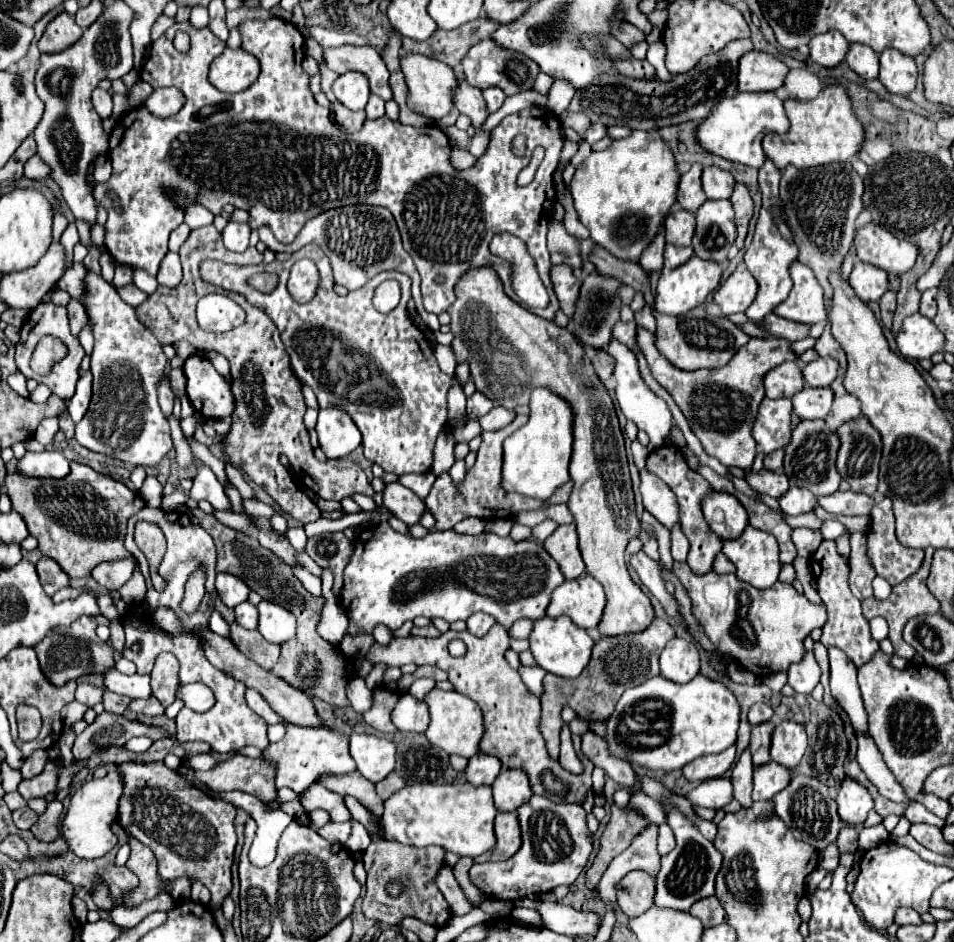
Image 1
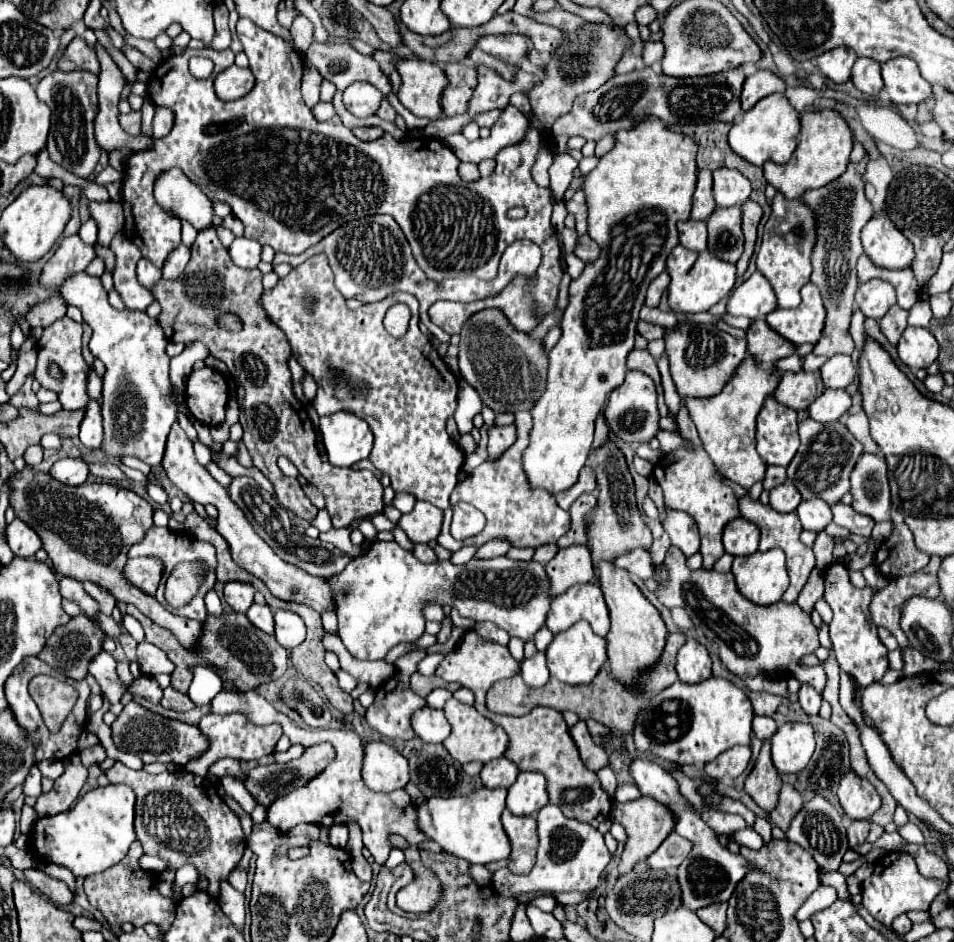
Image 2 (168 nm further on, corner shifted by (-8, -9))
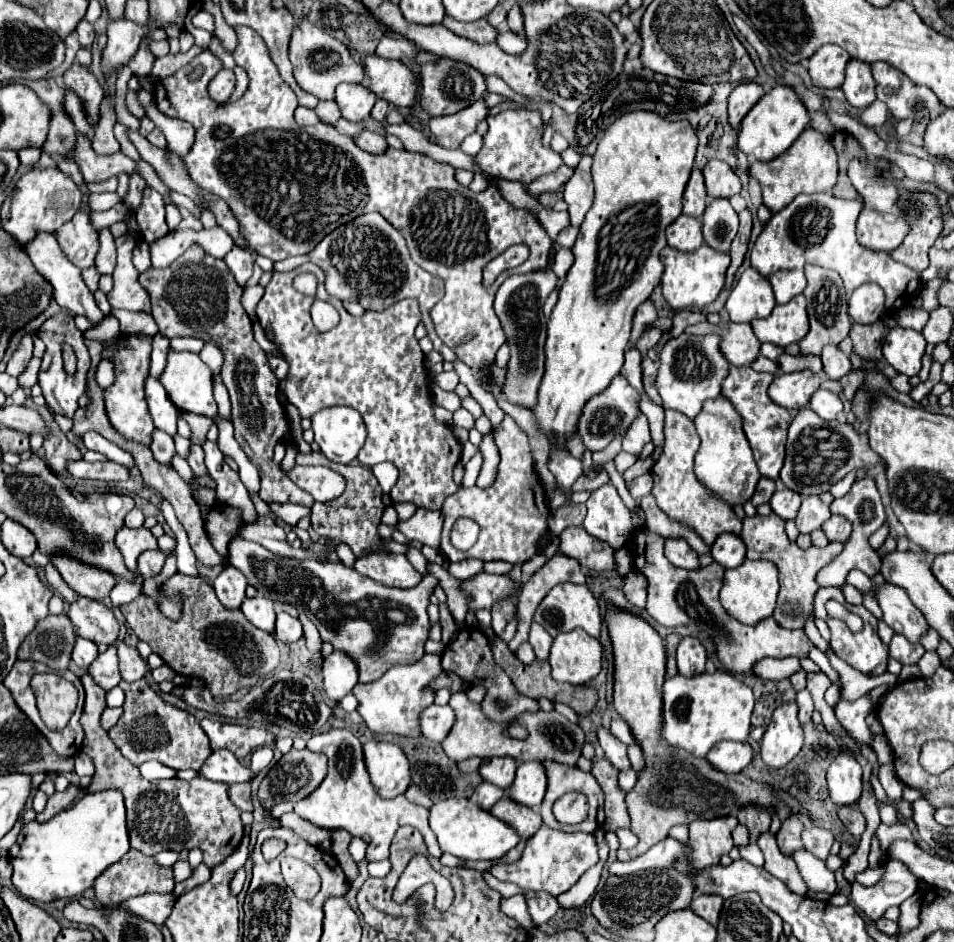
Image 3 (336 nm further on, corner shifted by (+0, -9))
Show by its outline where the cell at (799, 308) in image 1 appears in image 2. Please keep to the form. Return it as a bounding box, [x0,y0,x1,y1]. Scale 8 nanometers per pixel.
[767,284,823,344]

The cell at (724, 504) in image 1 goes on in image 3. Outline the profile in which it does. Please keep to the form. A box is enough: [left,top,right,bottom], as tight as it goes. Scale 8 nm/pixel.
[711,532,745,568]

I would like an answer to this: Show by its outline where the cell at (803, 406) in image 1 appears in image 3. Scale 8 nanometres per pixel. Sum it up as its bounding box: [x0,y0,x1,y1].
[809,388,843,420]

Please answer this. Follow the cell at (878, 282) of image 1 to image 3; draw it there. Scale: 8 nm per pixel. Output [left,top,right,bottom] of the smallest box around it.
[849,284,885,324]

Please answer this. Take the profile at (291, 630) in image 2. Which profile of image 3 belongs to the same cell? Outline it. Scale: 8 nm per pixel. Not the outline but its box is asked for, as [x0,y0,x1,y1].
[275,612,303,642]

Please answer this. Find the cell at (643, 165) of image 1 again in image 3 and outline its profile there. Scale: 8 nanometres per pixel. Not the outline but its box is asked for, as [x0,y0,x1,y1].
[531,112,697,450]

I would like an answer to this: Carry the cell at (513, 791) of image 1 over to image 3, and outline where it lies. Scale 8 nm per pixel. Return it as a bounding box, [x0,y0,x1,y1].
[509,762,547,808]

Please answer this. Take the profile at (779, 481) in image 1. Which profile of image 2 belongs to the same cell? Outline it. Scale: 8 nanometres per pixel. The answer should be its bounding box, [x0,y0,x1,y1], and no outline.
[769,482,801,512]

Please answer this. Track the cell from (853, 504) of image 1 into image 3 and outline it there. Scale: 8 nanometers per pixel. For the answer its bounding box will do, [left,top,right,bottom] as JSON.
[823,516,851,542]

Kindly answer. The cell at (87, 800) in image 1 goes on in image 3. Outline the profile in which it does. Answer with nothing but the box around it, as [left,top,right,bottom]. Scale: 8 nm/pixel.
[9,790,129,902]

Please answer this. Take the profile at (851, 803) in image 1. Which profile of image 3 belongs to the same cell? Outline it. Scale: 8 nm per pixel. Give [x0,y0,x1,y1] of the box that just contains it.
[827,754,863,806]

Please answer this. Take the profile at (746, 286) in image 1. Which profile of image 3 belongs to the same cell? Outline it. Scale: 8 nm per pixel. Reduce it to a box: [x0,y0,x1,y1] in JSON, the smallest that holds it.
[725,268,775,322]

